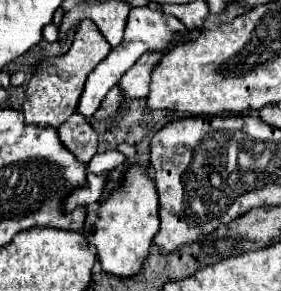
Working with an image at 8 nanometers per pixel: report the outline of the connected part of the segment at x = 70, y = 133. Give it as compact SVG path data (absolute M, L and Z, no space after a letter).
M75 112L67 124L59 126L61 142L79 158L81 162L89 162L97 154L97 132L91 128L87 118Z

